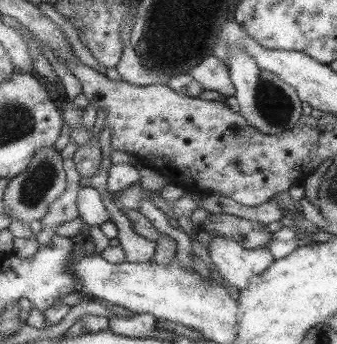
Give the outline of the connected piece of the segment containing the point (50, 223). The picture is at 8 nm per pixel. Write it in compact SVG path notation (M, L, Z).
M72 159L64 160L64 170L66 173L65 191L48 205L46 214L39 219L42 228L36 238L40 247L51 241L51 238L56 234L57 227L61 224L79 218L77 198L81 174L77 171Z

